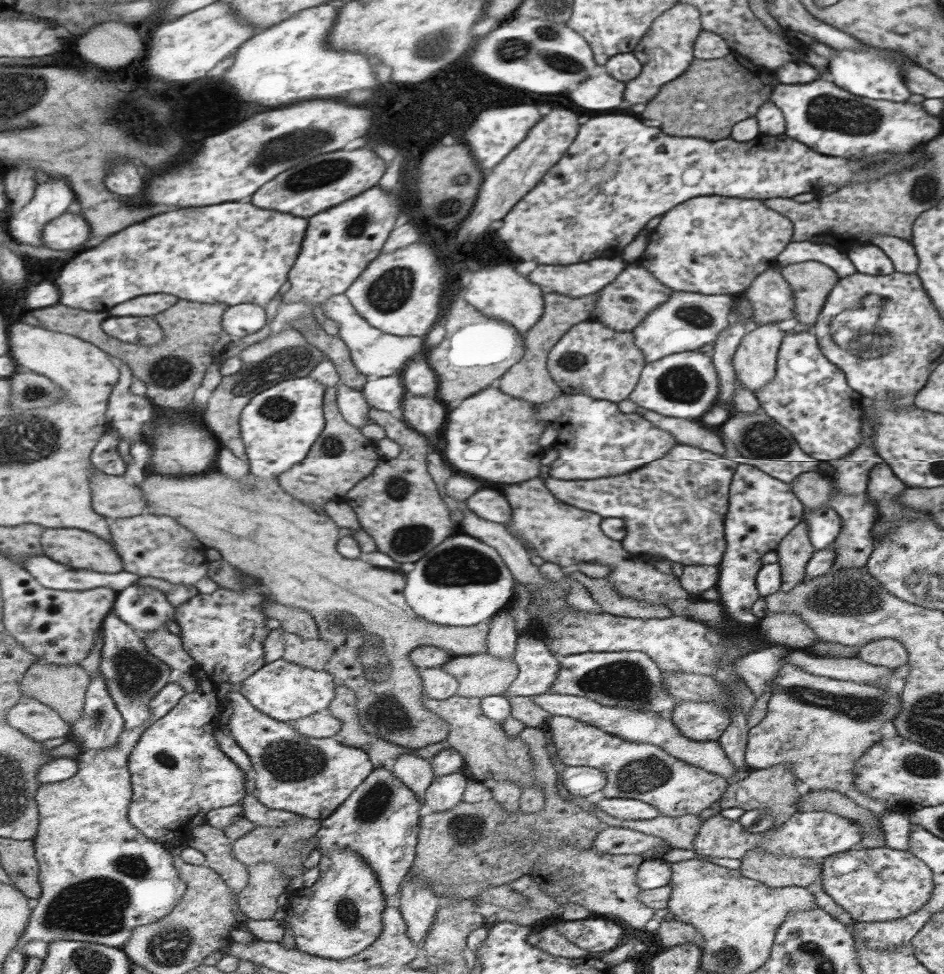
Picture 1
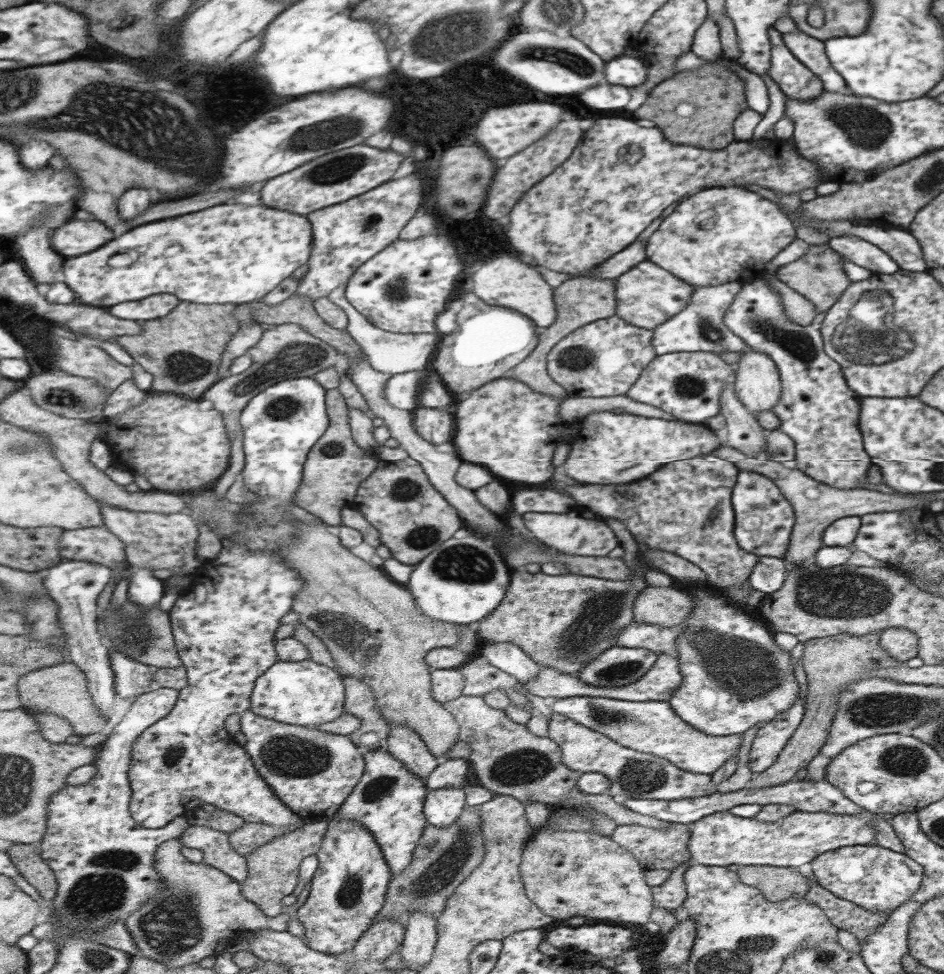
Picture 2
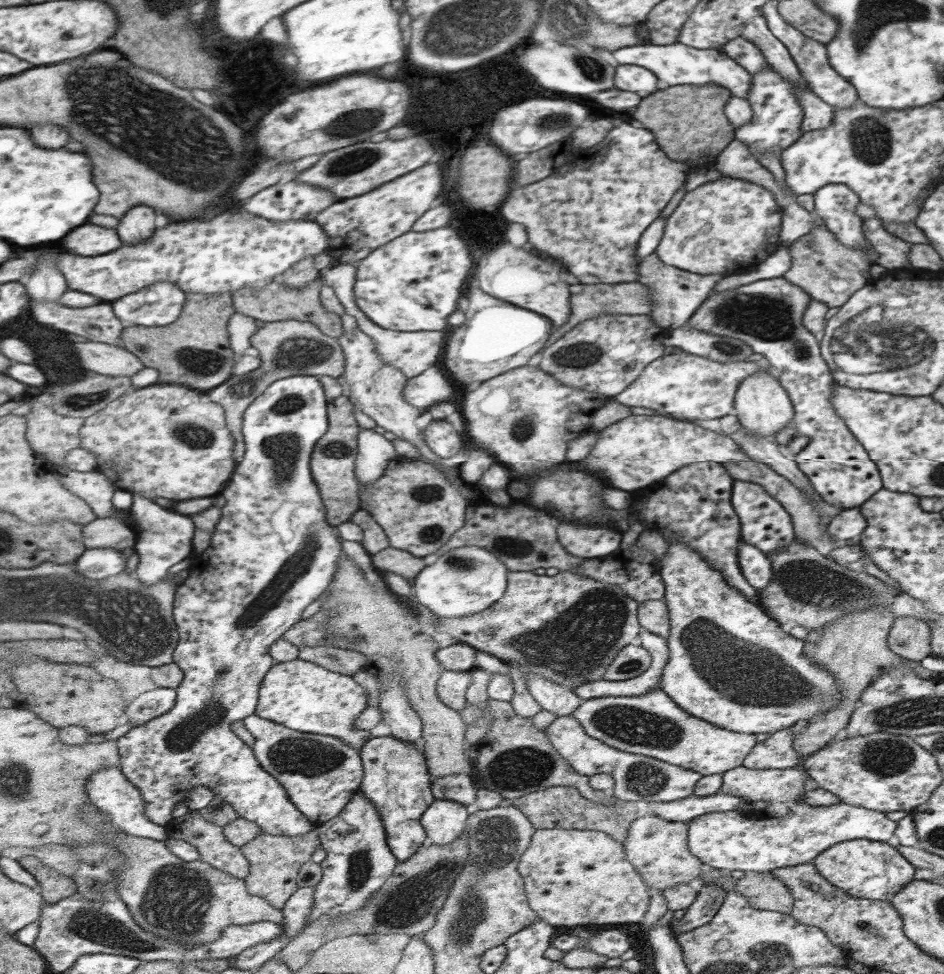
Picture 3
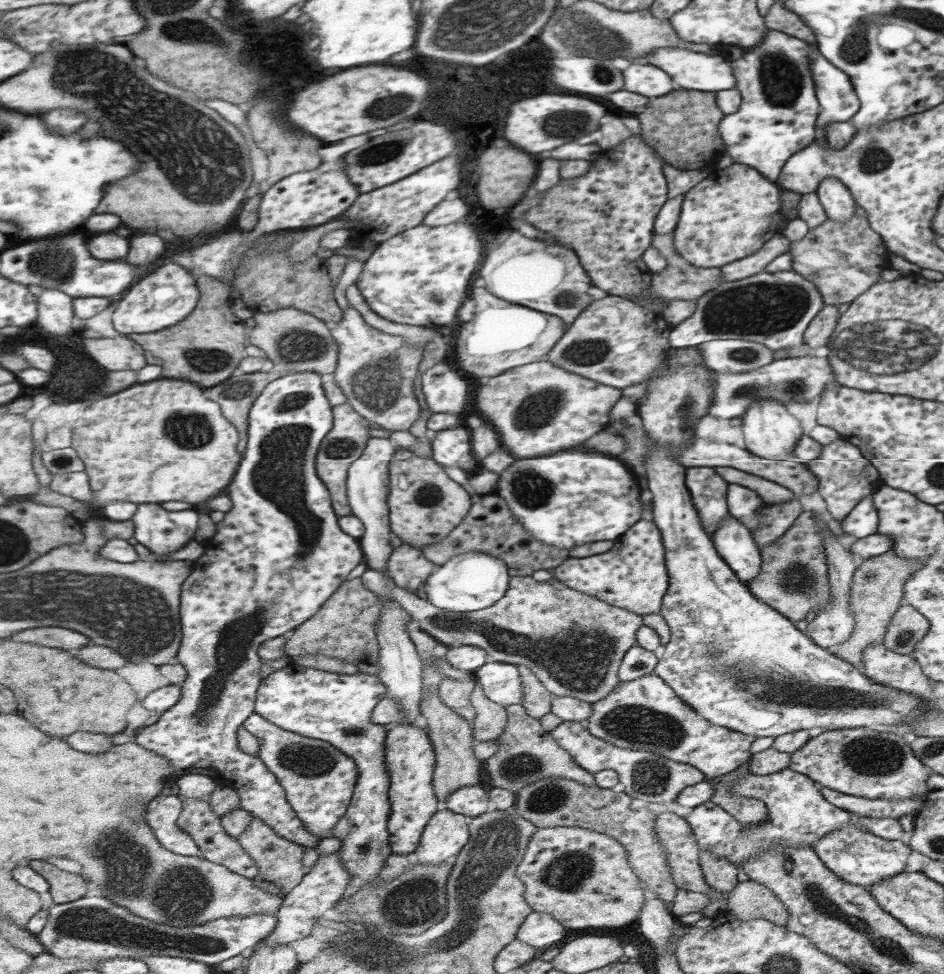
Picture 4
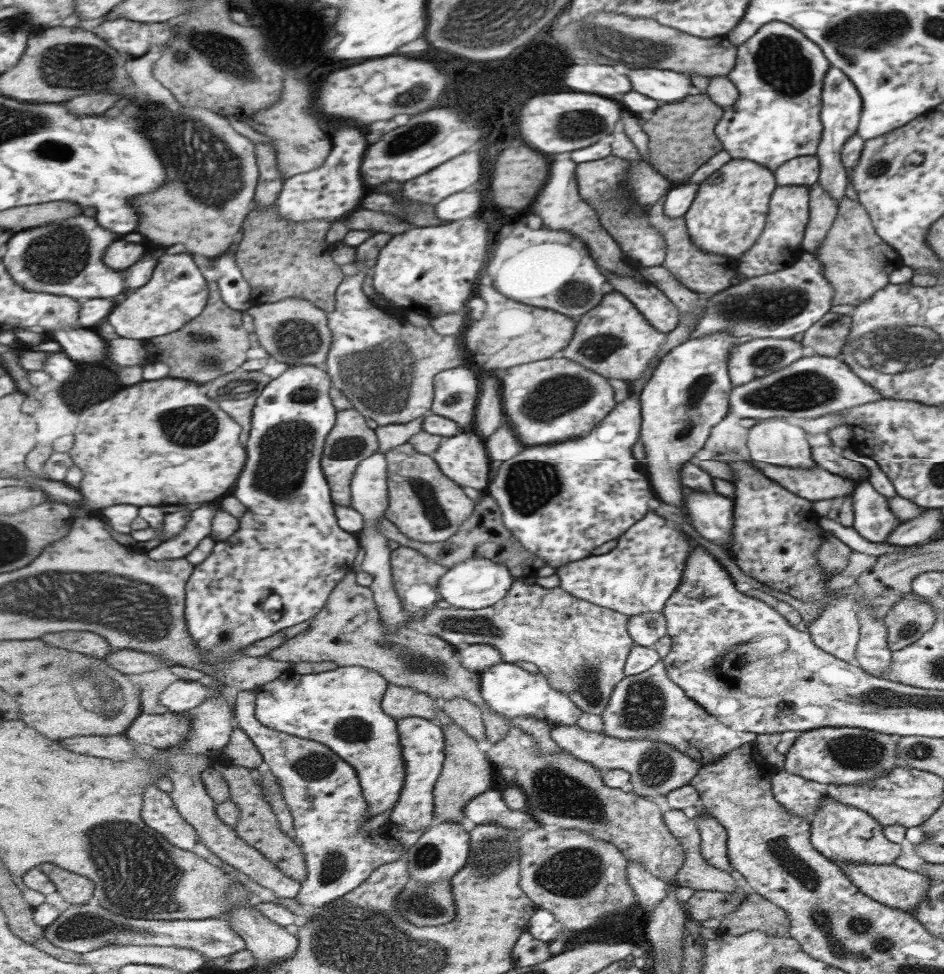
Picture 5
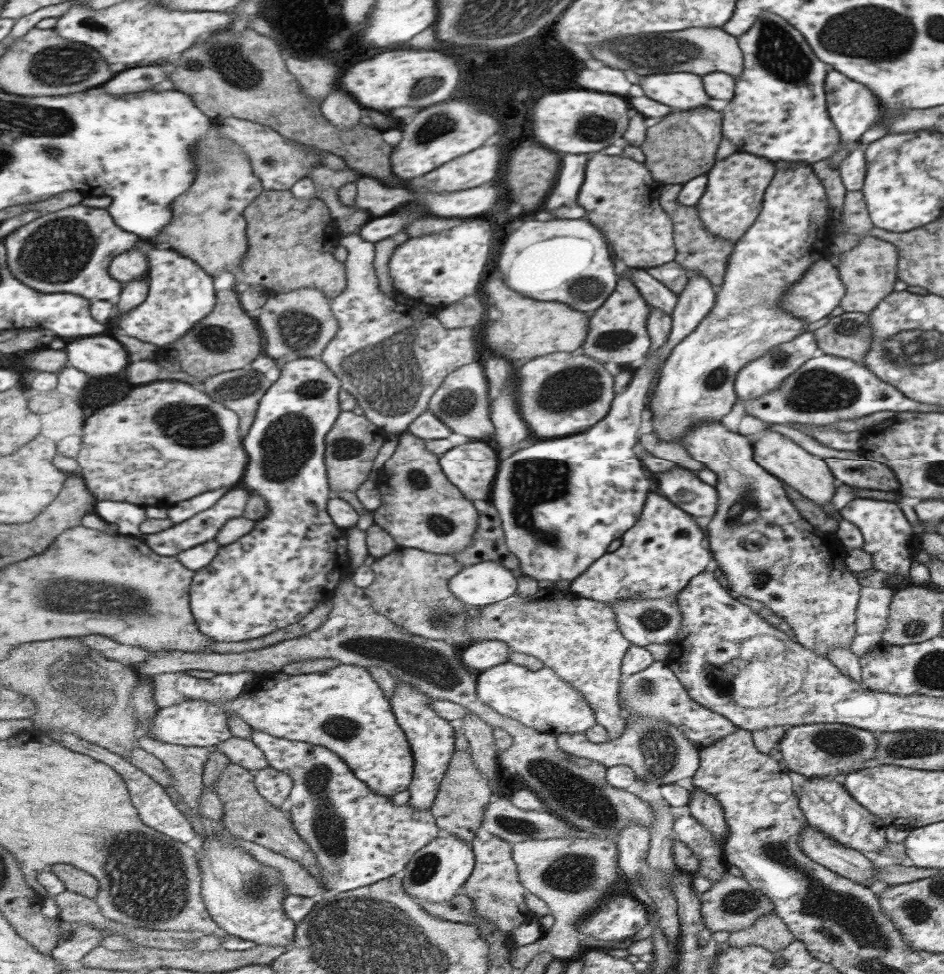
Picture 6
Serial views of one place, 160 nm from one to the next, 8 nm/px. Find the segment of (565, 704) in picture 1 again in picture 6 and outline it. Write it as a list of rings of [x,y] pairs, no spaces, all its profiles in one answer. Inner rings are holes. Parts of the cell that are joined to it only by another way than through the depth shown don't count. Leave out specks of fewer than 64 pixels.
[[[653,661],[647,668],[628,675],[618,689],[618,703],[623,710],[625,721],[637,721],[641,717],[663,719],[678,728],[687,740],[694,741],[699,750],[737,731],[737,726],[722,714],[711,712],[710,709],[691,700],[685,686],[678,681],[678,677],[665,661]]]

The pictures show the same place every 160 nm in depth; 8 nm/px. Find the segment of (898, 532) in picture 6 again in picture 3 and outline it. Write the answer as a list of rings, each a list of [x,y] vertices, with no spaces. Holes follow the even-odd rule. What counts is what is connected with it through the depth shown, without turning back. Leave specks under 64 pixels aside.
[[[853,507],[832,516],[826,530],[834,543],[842,545],[845,540],[860,540],[865,525],[866,520],[860,507]]]

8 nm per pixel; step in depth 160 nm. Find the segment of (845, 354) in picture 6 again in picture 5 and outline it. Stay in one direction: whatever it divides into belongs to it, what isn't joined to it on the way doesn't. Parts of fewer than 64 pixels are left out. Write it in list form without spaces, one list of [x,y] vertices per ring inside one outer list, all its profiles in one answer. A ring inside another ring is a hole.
[[[827,311],[806,331],[800,344],[803,350],[823,356],[839,356],[849,334],[849,316]]]

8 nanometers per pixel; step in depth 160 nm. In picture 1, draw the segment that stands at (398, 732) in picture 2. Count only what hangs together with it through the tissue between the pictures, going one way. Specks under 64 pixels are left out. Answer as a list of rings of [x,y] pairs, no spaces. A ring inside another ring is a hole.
[[[407,753],[397,757],[390,767],[413,792],[416,792],[421,801],[425,801],[427,789],[437,777],[434,766],[428,759]]]

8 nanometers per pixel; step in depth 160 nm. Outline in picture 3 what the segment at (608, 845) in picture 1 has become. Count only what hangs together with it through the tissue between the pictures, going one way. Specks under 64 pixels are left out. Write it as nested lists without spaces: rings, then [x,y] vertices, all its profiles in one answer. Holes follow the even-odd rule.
[[[655,815],[637,817],[631,824],[629,835],[623,840],[627,860],[639,869],[643,880],[653,888],[661,891],[674,884],[687,884],[703,871],[702,862],[689,852],[687,830],[687,823],[667,822]]]

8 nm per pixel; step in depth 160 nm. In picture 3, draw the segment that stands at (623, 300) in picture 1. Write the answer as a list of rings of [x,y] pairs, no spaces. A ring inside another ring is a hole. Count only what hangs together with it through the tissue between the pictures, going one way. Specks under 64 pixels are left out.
[[[655,253],[648,254],[638,262],[638,277],[635,281],[648,288],[652,308],[650,314],[652,321],[664,329],[674,329],[683,325],[692,315],[692,312],[701,304],[702,300],[712,292],[714,284],[724,276],[737,274],[737,271],[727,272],[721,275],[698,275],[674,266],[663,264]]]

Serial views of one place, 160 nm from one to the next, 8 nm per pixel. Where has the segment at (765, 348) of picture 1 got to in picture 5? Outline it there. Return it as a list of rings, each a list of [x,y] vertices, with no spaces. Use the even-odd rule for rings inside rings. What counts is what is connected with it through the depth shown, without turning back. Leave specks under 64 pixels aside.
[[[785,417],[767,418],[759,420],[748,429],[746,447],[749,460],[765,464],[777,464],[789,468],[812,468],[816,466],[810,453],[810,447],[805,438],[805,431],[801,427],[787,420]]]

